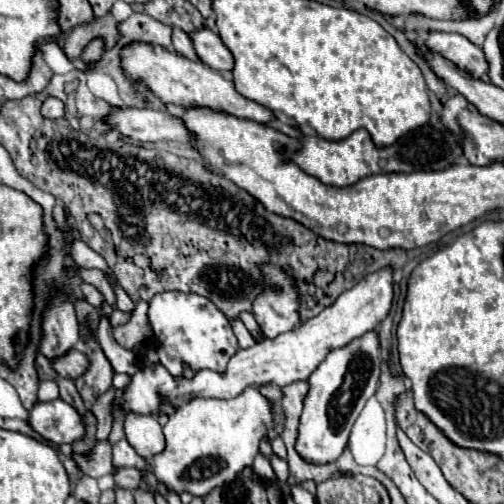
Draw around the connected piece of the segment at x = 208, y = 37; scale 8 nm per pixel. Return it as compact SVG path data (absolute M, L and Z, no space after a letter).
M201 28L191 36L191 40L193 40L197 56L209 68L213 68L213 70L231 70L233 68L233 56L215 32L211 32L209 28Z

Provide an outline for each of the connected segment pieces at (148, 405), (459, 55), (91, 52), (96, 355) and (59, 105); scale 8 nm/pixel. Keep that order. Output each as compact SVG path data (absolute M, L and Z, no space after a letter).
M385 266L373 274L363 276L351 290L343 292L337 302L329 308L325 308L319 316L301 322L295 326L295 330L289 330L285 334L279 334L279 338L263 340L253 344L251 348L237 350L229 362L227 370L223 374L215 370L195 370L191 378L179 376L175 378L169 374L169 370L163 364L151 364L141 366L131 382L125 386L121 396L121 412L123 414L147 414L157 416L161 406L181 406L195 396L201 398L235 398L241 394L247 386L255 384L277 384L287 386L297 380L307 380L309 374L319 366L319 362L335 348L347 346L351 340L375 330L391 312L393 304L393 268Z
M431 32L427 42L427 50L441 54L443 58L451 60L457 68L469 72L475 78L481 78L487 74L487 60L479 46L471 44L461 34L447 34L447 32Z
M97 38L97 40L89 42L89 46L85 48L85 52L83 52L81 60L83 60L83 62L87 62L87 64L93 64L95 60L99 60L99 58L101 58L103 50L105 50L105 46L103 46L103 42Z
M93 334L87 336L85 344L87 344L87 356L91 360L91 366L81 378L75 380L75 384L77 384L77 390L79 390L79 394L83 398L83 402L91 404L101 394L105 394L109 390L111 378L113 378L113 368L111 368L109 360L105 358L105 354L103 354L103 350L97 344Z
M53 96L45 98L45 102L41 106L41 114L45 118L53 118L53 120L63 118L63 112L65 112L65 106L63 106L63 102L59 98L53 98Z

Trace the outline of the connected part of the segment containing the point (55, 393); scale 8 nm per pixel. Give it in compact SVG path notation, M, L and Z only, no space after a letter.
M54 380L40 382L37 397L39 401L49 401L59 397L59 387Z

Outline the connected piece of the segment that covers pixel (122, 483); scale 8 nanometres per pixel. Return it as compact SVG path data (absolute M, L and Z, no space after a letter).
M117 468L115 472L115 486L117 488L125 488L125 490L133 490L139 486L139 470L135 468Z

